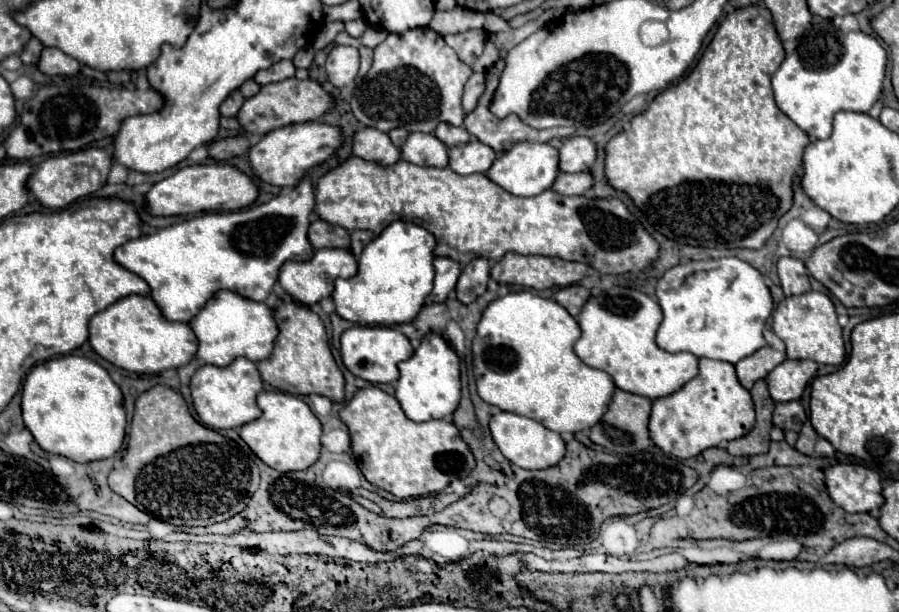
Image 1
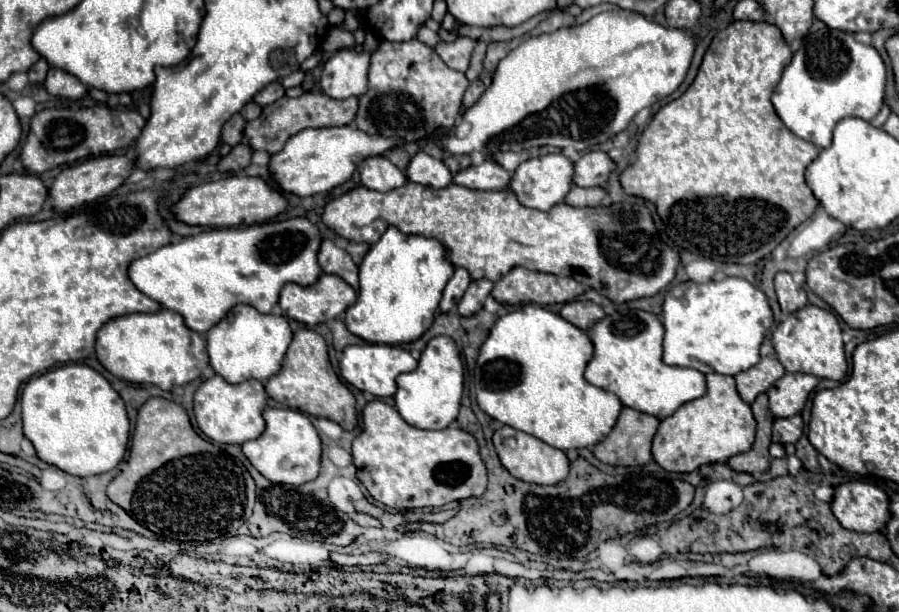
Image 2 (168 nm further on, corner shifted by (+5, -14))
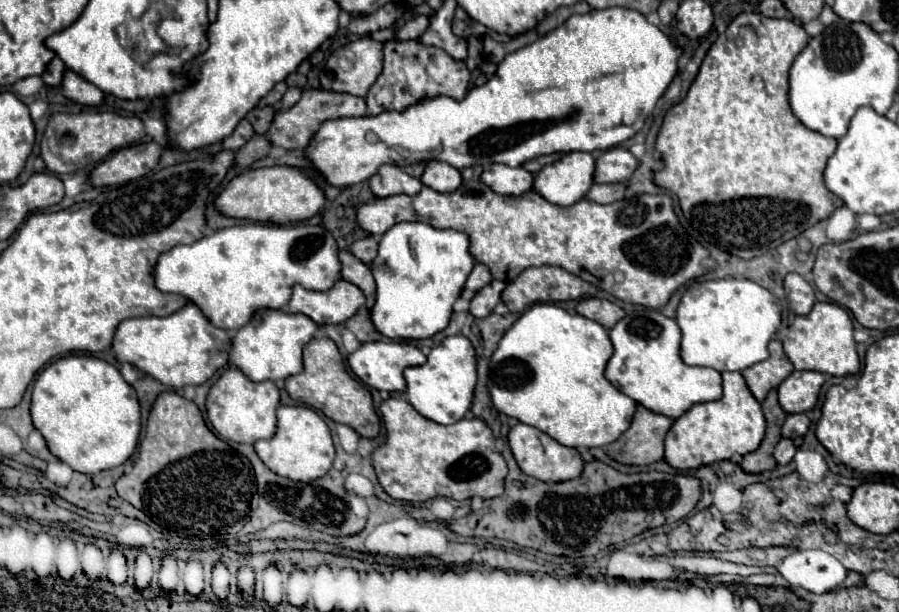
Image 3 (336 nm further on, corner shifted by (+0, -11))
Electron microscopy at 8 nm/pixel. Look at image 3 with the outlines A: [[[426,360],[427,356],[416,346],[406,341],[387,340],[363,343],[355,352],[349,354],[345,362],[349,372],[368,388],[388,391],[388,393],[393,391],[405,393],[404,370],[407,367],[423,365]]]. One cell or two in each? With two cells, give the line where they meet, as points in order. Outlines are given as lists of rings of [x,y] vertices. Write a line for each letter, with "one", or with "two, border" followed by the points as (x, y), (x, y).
A: one

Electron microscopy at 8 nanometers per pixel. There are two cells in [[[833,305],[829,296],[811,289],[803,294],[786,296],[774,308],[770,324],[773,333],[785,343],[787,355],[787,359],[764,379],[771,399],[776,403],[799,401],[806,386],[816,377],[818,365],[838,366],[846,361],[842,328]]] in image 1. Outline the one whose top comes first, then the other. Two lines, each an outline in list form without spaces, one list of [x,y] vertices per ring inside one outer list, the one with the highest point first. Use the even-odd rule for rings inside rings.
[[[812,289],[803,294],[786,296],[774,308],[770,320],[773,333],[785,343],[787,359],[813,360],[838,366],[846,361],[846,348],[836,309],[829,296]]]
[[[790,360],[773,368],[767,381],[771,399],[778,402],[799,401],[806,386],[816,377],[818,363],[813,360]]]

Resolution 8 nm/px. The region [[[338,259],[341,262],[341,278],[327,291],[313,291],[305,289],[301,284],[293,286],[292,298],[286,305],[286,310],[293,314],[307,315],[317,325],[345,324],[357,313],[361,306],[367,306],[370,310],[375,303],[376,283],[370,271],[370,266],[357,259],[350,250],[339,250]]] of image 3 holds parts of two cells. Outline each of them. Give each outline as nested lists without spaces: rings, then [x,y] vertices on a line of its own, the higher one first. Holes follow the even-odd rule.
[[[339,250],[338,259],[341,262],[341,278],[359,287],[359,290],[366,297],[365,306],[371,310],[376,298],[376,283],[370,271],[370,266],[357,259],[350,250]]]
[[[339,278],[327,291],[305,289],[301,284],[293,286],[292,298],[286,310],[293,314],[307,315],[317,325],[345,324],[366,304],[366,297],[359,287]]]

